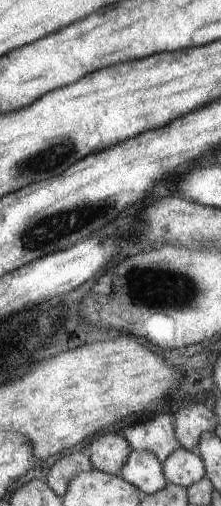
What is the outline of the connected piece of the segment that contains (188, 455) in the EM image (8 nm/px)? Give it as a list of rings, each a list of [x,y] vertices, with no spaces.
[[[176,448],[162,463],[163,476],[171,484],[188,487],[205,477],[203,460],[193,451]]]

